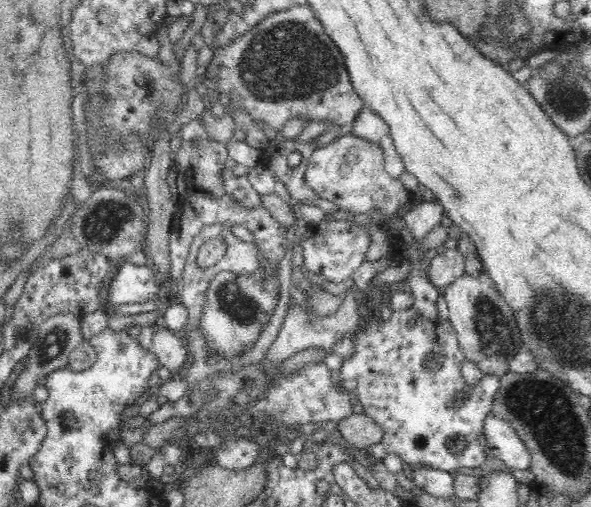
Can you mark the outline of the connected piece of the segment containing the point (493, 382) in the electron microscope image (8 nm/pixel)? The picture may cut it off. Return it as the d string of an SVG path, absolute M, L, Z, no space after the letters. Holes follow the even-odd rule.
M414 307L392 312L388 320L370 320L351 339L355 353L343 359L339 371L342 386L349 386L353 396L363 405L365 415L373 418L383 427L383 440L368 447L373 461L383 461L386 454L394 452L409 464L410 468L426 466L443 472L459 468L479 468L487 458L487 448L483 441L484 420L492 414L494 396L497 394L500 379L484 374L482 379L469 385L461 375L461 366L466 360L458 342L457 333L447 321L429 320L419 314ZM437 354L436 367L429 371L425 367L425 356ZM457 394L464 394L466 401L455 407Z

